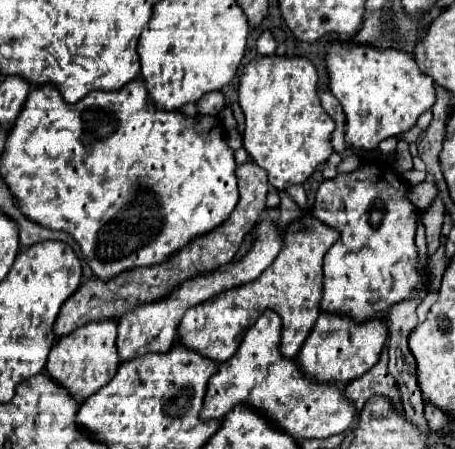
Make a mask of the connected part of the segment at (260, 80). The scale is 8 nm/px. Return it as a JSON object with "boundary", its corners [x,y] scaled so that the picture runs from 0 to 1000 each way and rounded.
{"boundary":[[[563,127],[554,131],[532,171],[527,171],[527,198],[523,198],[527,238],[541,256],[541,283],[536,283],[536,332],[558,354],[563,367],[589,381],[589,403],[607,421],[629,421],[637,412],[668,408],[703,363],[712,363],[725,341],[725,296],[734,292],[734,269],[716,256],[716,247],[703,234],[699,216],[699,163],[677,127]]]}

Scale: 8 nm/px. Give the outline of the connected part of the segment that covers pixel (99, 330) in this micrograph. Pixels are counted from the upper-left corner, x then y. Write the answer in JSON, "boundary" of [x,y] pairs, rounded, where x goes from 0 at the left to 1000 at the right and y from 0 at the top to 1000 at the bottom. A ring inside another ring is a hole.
{"boundary":[[[259,710],[198,715],[198,719],[163,733],[158,742],[136,746],[119,764],[119,773],[105,791],[101,826],[110,831],[110,840],[119,849],[141,857],[171,893],[185,893],[193,880],[202,880],[220,862],[229,862],[264,813],[255,746],[259,746]]]}

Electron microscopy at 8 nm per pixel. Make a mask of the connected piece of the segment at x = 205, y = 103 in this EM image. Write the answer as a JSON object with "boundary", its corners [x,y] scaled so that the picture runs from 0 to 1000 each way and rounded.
{"boundary":[[[466,203],[457,212],[448,212],[435,229],[435,252],[448,252],[448,256],[479,256],[492,238],[492,212],[484,203]]]}

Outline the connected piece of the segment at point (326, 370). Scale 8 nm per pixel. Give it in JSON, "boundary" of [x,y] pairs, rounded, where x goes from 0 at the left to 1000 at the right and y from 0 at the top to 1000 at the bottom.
{"boundary":[[[708,693],[695,715],[695,728],[677,746],[655,791],[655,808],[681,844],[738,849],[760,857],[831,808],[835,782],[844,777],[848,759],[853,759],[853,715],[844,719],[835,710],[809,710],[804,719],[787,719],[769,710],[769,702]]]}

